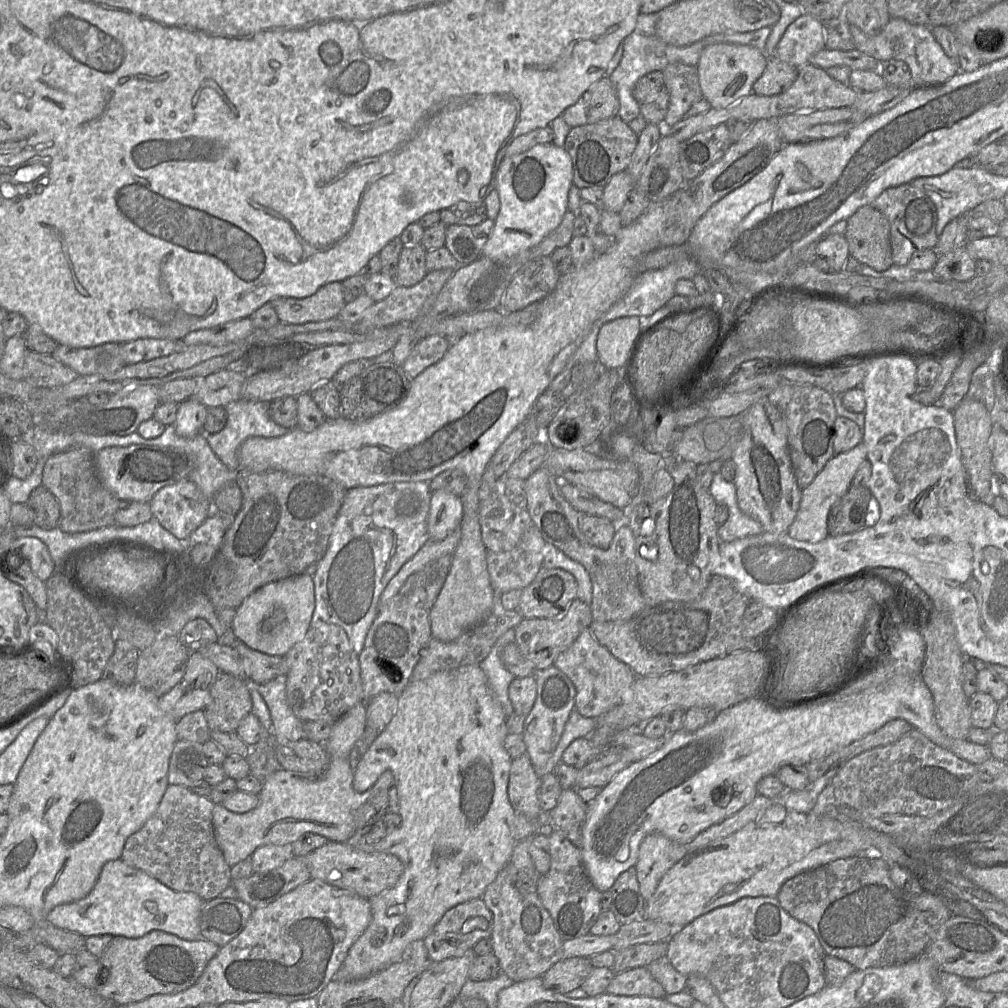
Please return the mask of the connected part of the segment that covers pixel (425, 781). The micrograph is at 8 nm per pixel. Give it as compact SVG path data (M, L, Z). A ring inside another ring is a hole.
M470 664L454 669L442 670L432 674L426 679L410 681L398 695L397 708L390 722L360 756L359 761L354 768L353 789L357 792L365 792L375 784L384 771L390 770L393 774L394 786L397 790L399 812L390 812L390 808L387 806L382 814L377 815L375 813L370 818L368 824L362 826L360 830L357 829L346 843L365 852L383 852L393 854L403 863L404 871L393 887L382 891L378 895L368 898L372 911L370 924L363 934L350 947L347 956L333 979L345 982L357 981L400 961L405 947L415 940L424 940L446 911L459 903L471 899L482 898L487 886L495 880L501 869L509 862L513 848L517 842L514 837L514 821L517 812L509 801L507 791L509 773L513 760L503 745L507 734L507 716L503 707L490 690L487 678L479 664ZM389 814L396 815L397 817L393 817L391 824L388 824L387 834L379 841L368 842L367 835L369 837L372 836L370 833L374 831L376 822Z

